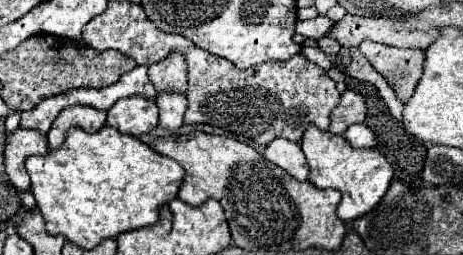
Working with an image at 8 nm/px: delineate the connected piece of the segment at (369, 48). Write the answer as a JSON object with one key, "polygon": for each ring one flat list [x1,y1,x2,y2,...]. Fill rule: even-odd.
{"polygon":[[364,40,358,48,370,60,370,64,390,80,396,96,406,102,422,76,424,52,394,48,372,40]]}

